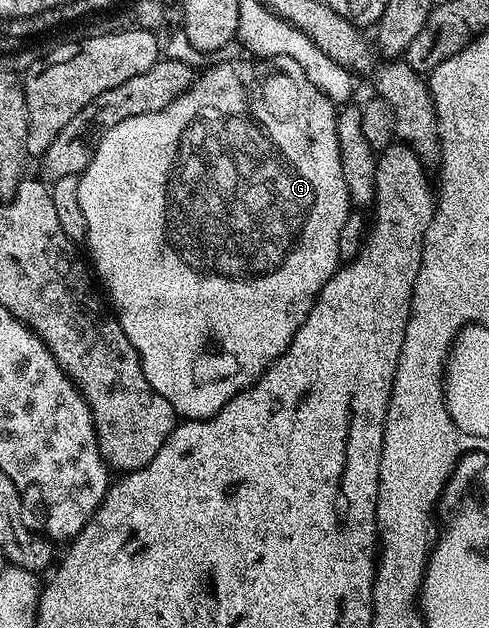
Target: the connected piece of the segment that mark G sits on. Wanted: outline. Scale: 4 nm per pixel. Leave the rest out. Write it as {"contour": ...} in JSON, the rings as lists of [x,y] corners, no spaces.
{"contour":[[[268,56],[266,58],[243,59],[247,60],[223,60],[220,64],[213,65],[204,76],[202,73],[187,91],[182,92],[173,102],[169,102],[169,106],[165,106],[165,110],[157,110],[153,114],[137,114],[133,118],[125,118],[125,122],[117,122],[117,126],[113,126],[113,130],[106,132],[101,138],[101,142],[95,147],[93,158],[87,169],[79,176],[79,185],[77,186],[77,199],[81,201],[81,211],[85,213],[85,226],[87,227],[85,248],[88,248],[86,251],[89,253],[90,267],[93,269],[101,288],[101,283],[103,283],[103,288],[107,291],[108,298],[106,297],[106,299],[113,309],[115,319],[119,321],[121,330],[125,332],[125,338],[129,338],[129,342],[135,347],[136,354],[139,355],[141,370],[149,382],[149,386],[153,386],[153,390],[157,390],[157,394],[161,394],[161,398],[165,398],[165,402],[169,402],[169,406],[173,406],[176,414],[188,420],[207,420],[210,416],[217,415],[238,392],[243,392],[250,384],[254,384],[263,375],[263,371],[291,345],[297,330],[305,322],[305,318],[309,318],[309,310],[313,310],[315,299],[321,294],[325,282],[329,282],[332,274],[341,267],[337,238],[341,238],[341,226],[345,226],[345,218],[353,210],[351,196],[347,193],[345,186],[345,174],[341,174],[341,150],[337,146],[337,122],[335,121],[336,105],[332,104],[325,94],[321,94],[321,90],[317,90],[317,86],[313,86],[313,82],[309,82],[305,70],[301,70],[301,66],[297,66],[297,62],[293,62],[293,58]]]}

